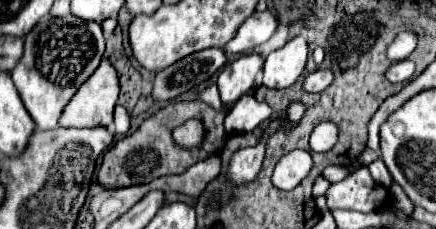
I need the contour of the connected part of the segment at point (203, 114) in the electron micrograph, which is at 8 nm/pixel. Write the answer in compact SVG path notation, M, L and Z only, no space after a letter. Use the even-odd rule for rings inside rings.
M201 100L173 102L167 108L159 110L155 116L147 118L133 134L127 134L119 142L115 142L115 146L103 156L103 164L99 168L97 182L103 188L127 188L131 184L149 184L161 176L181 174L189 166L197 164L199 160L205 160L205 158L221 152L227 142L227 132L223 130L223 118L226 113L215 111ZM189 118L199 118L205 128L205 140L201 142L201 146L195 146L195 148L183 148L183 146L175 144L175 140L171 136L173 130L179 124L185 124Z

